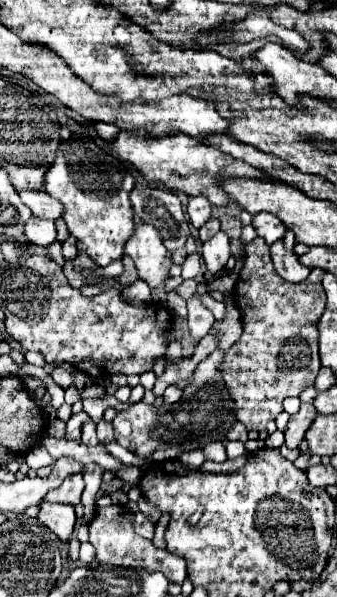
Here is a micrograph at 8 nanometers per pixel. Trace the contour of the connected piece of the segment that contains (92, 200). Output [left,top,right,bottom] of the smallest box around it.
[45,141,135,267]

